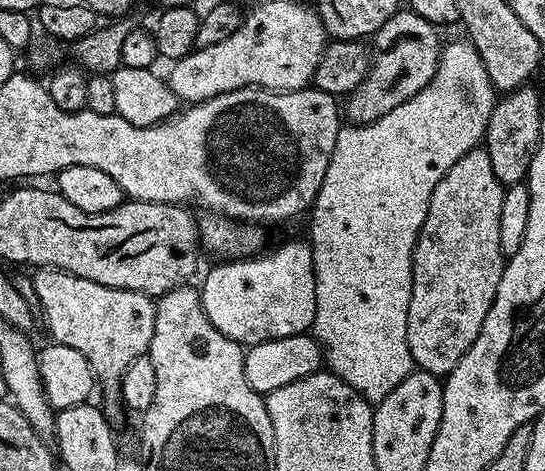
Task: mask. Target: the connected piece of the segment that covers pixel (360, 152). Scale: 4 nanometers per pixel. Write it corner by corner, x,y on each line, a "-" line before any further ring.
461,38
450,43
447,41
443,45
439,68
432,77
431,84
422,92
418,92
418,96
406,100
406,104
398,104
394,112
386,112
386,116
373,122
341,125
337,134
334,152
326,168
326,176
322,176
322,188
316,193
316,201
310,207
310,215
312,214
310,245
314,256
314,276
316,277
316,315
312,321
311,333
320,343
322,358
327,369
337,374
346,384
350,384
350,388
357,390
368,402
375,404
386,396
390,396
390,392
394,392
394,388
398,388
398,384
402,384
402,380
406,380
406,376
414,369
410,356
410,344
406,340
406,320
410,312
412,257
416,241
422,224
426,220
426,212
430,208
430,196
434,196
434,188
438,188
438,180
442,180
442,176
446,176
446,172
450,172
450,168
454,168
454,164
458,164
458,160
462,160
466,152
470,152
485,141
487,124
489,124
491,112
497,101
498,92
493,88
493,82
486,73
482,58
471,42

